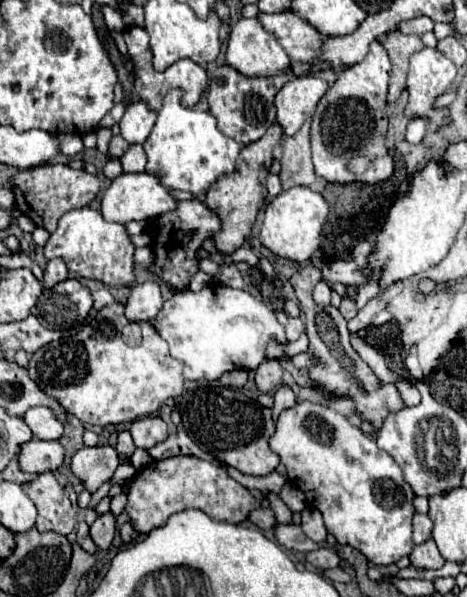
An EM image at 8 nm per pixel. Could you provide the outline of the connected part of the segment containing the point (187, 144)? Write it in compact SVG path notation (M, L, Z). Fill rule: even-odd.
M171 90L163 98L157 122L143 148L147 152L147 172L155 174L163 186L191 192L199 196L209 190L209 186L225 172L233 172L235 158L239 156L241 144L225 136L217 128L217 120L209 112L199 112L193 108L183 108L181 90Z

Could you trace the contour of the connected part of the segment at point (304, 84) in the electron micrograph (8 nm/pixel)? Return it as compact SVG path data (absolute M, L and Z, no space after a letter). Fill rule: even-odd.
M299 76L287 82L275 96L277 122L285 134L295 134L303 122L315 114L317 102L327 92L329 84L319 76Z

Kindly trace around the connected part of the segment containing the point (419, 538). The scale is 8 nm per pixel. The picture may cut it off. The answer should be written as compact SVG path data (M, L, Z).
M415 514L413 516L413 542L421 544L427 538L431 538L431 528L433 528L433 522L429 520L427 514Z

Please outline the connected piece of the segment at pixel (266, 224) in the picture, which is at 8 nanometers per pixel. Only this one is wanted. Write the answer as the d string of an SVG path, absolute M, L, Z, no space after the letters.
M295 186L291 190L283 190L275 200L269 202L265 208L265 218L261 226L261 244L269 248L273 254L305 262L309 260L321 244L321 226L329 214L329 206L319 192L309 190L307 186Z

